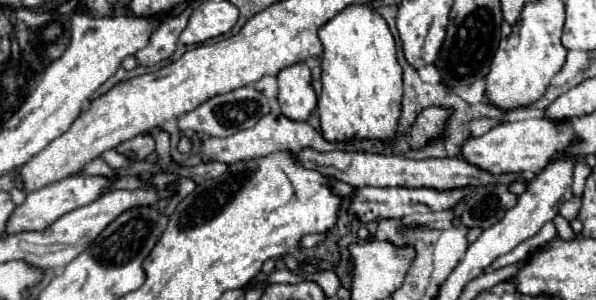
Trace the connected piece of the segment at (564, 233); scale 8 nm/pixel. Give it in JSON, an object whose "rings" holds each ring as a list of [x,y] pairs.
{"rings":[[[557,215],[557,217],[553,219],[553,223],[555,223],[555,227],[557,227],[559,239],[563,239],[563,241],[573,241],[573,239],[575,239],[575,231],[571,229],[571,225],[569,225],[567,219],[563,219],[561,215]]]}

